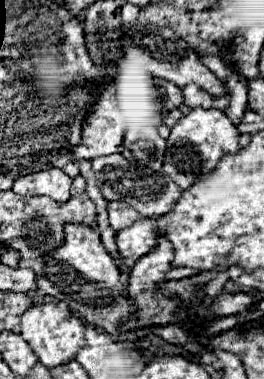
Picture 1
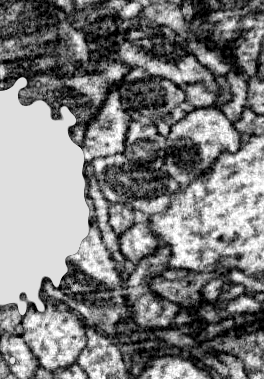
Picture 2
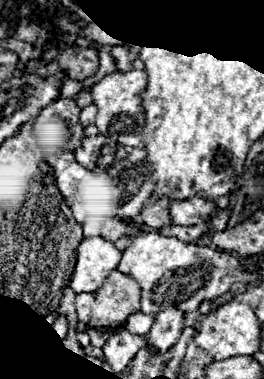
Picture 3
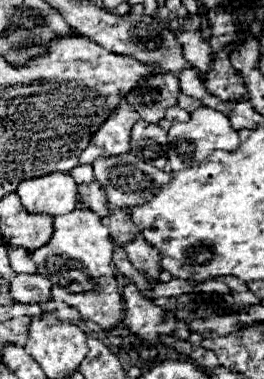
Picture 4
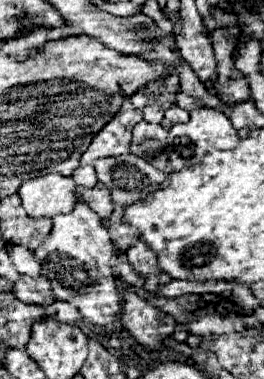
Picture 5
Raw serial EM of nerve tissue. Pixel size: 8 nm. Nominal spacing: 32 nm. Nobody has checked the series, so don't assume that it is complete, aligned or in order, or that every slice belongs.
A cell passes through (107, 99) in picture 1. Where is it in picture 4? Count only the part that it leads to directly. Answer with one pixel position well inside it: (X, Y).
(113, 139)

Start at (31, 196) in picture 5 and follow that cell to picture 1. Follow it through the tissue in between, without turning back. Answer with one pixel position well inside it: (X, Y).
(52, 182)

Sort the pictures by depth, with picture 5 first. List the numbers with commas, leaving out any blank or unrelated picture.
5, 4, 3, 2, 1

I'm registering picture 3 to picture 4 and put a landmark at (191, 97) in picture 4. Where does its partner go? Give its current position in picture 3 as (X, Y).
(79, 93)

